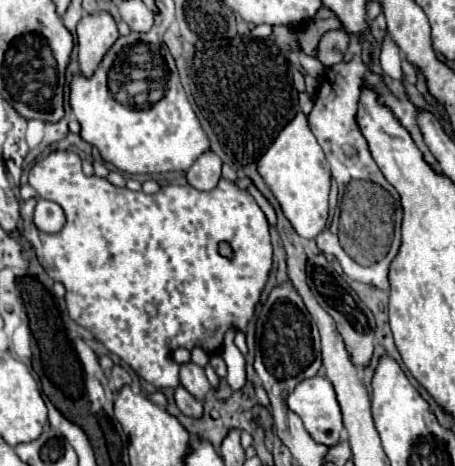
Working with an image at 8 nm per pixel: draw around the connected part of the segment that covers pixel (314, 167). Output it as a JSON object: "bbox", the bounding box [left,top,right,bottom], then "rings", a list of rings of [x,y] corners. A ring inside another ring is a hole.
{"bbox":[259,113,331,239],"rings":[[[297,113],[297,117],[279,133],[269,151],[261,157],[259,175],[279,201],[283,215],[303,239],[315,239],[325,229],[329,217],[331,171],[303,113]]]}

